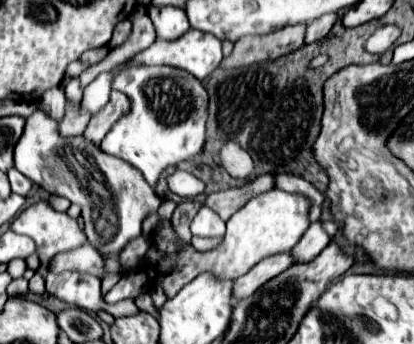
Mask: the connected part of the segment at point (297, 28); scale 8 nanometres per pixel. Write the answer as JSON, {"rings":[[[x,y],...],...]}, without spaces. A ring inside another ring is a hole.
{"rings":[[[296,23],[266,35],[240,37],[240,41],[234,43],[232,55],[222,61],[222,67],[232,69],[288,55],[304,45],[304,35],[306,35],[306,23]]]}

